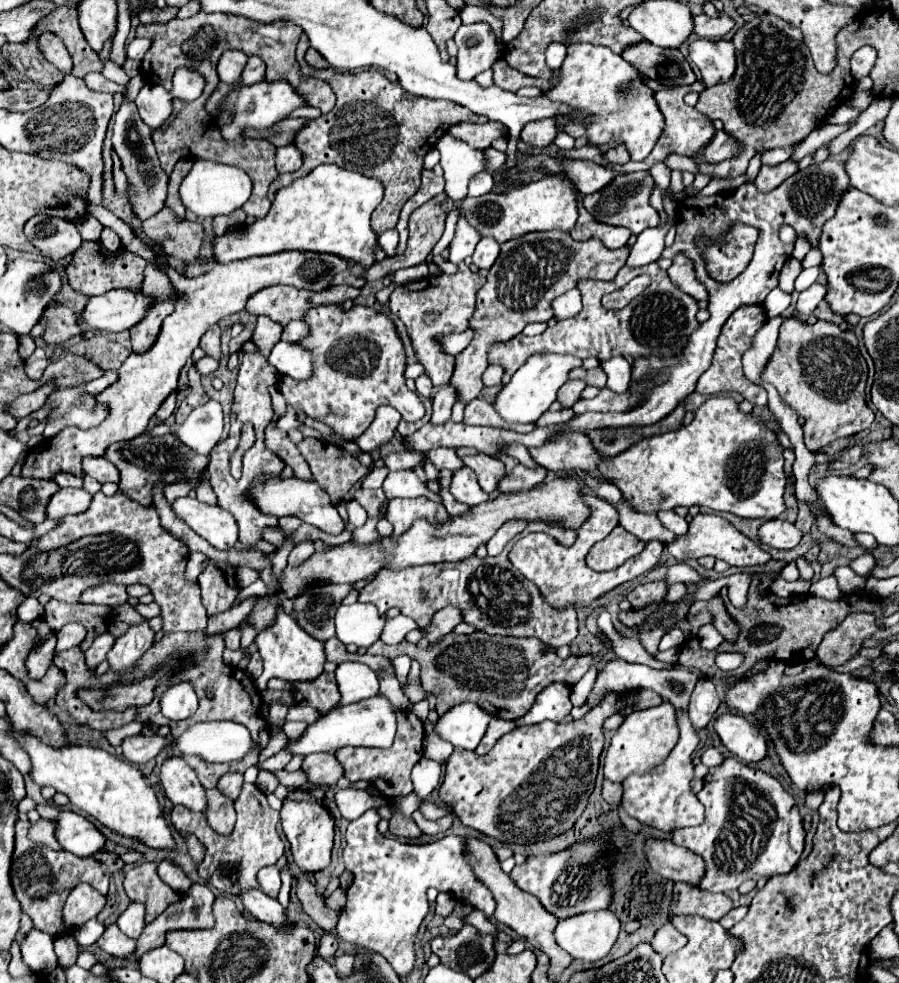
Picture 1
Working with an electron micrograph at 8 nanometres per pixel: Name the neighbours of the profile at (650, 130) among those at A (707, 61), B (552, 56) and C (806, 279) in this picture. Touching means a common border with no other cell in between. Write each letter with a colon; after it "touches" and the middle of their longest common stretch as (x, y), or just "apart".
A: apart
B: touches (564, 59)
C: apart

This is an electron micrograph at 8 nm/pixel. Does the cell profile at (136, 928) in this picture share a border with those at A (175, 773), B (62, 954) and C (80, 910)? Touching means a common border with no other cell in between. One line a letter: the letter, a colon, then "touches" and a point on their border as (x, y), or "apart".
A: apart
B: apart
C: apart

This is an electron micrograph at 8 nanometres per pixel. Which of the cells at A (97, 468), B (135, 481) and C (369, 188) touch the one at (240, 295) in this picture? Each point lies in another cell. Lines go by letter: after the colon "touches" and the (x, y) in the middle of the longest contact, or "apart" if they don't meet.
A: touches (89, 457)
B: touches (123, 441)
C: touches (286, 251)

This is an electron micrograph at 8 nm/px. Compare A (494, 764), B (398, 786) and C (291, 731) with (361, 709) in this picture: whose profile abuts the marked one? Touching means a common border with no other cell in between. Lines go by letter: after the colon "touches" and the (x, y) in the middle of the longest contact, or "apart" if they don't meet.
A: apart
B: touches (375, 747)
C: touches (301, 735)

